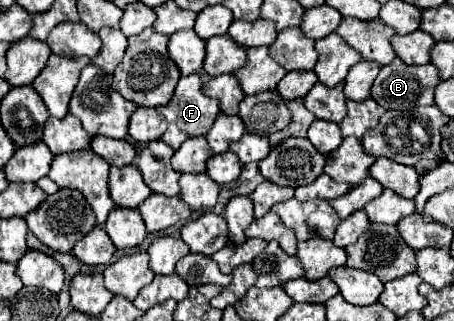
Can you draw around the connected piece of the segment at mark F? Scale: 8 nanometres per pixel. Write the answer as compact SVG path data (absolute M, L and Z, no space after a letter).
M189 75L179 79L175 95L167 105L167 111L169 127L161 139L169 147L179 149L185 139L207 133L219 113L219 105L217 99L211 99L201 93L201 77Z

